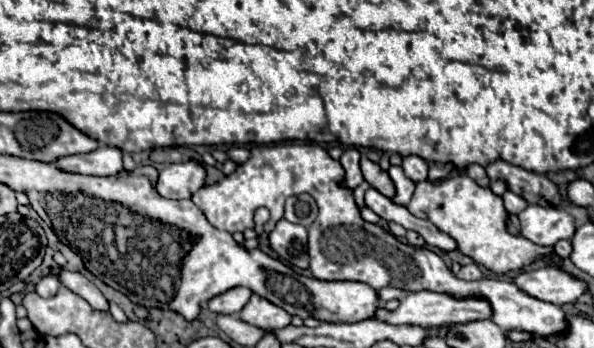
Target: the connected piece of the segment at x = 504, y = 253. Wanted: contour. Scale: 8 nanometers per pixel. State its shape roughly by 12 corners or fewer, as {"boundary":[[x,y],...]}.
{"boundary":[[465,172],[417,182],[407,210],[505,274],[553,250],[507,232],[503,200]]}

